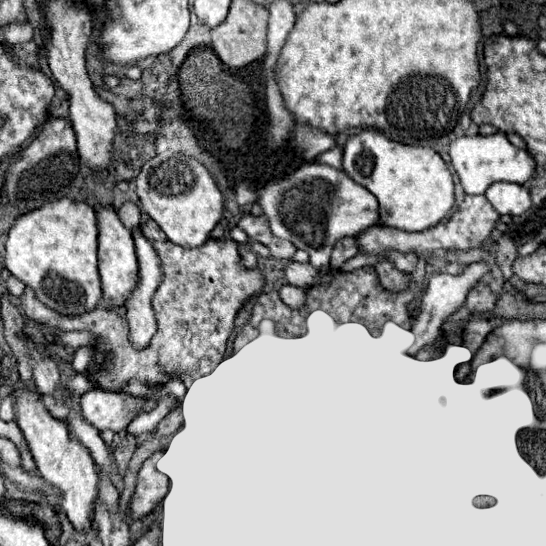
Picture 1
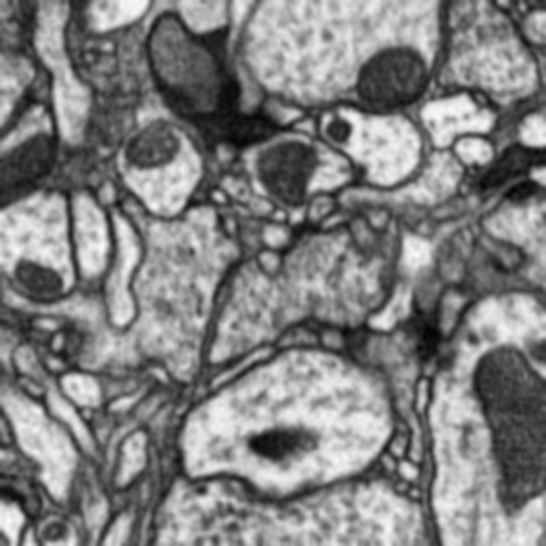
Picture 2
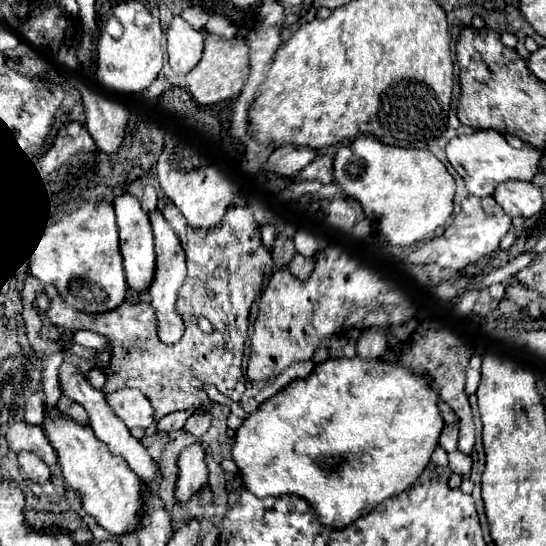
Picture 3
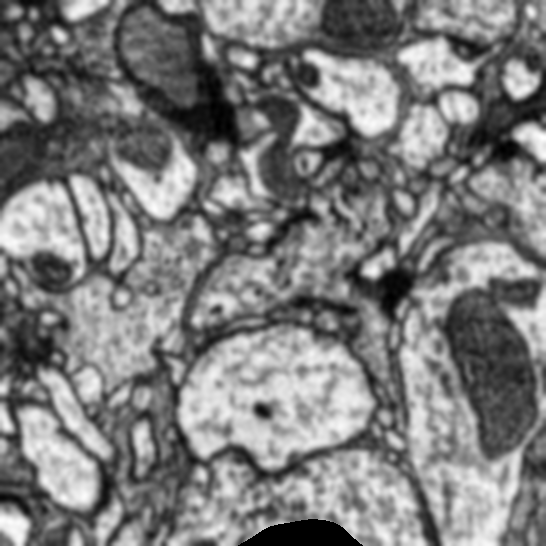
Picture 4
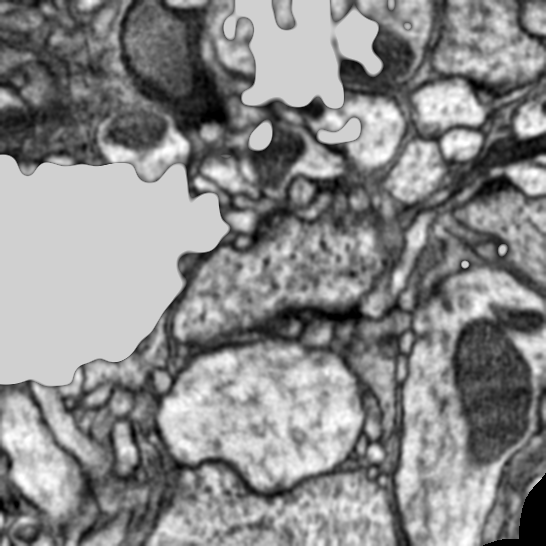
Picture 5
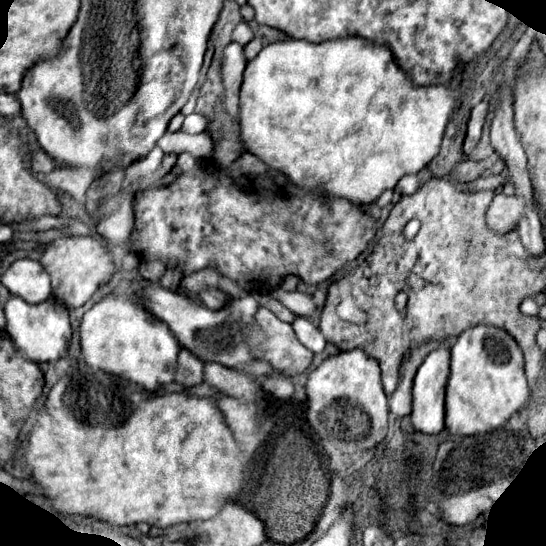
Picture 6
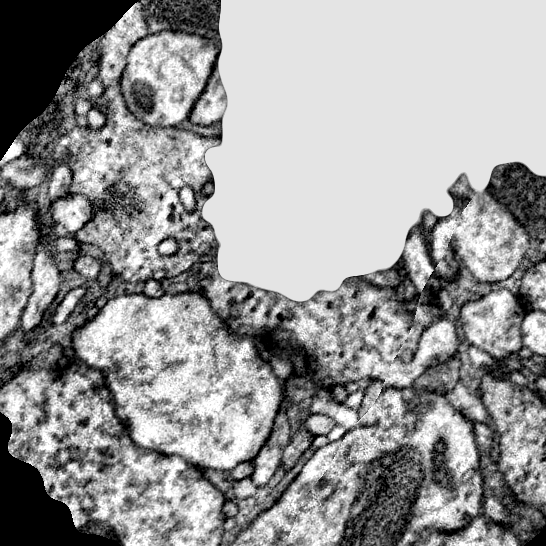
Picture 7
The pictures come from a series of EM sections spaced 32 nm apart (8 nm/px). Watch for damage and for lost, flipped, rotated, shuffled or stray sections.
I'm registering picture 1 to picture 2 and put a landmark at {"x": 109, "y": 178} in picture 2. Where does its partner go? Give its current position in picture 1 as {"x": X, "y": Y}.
{"x": 131, "y": 199}

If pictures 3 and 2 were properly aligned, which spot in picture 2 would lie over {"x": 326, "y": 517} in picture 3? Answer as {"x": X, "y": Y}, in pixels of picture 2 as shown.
{"x": 257, "y": 493}

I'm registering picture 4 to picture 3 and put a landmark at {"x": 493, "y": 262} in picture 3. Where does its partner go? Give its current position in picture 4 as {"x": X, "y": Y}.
{"x": 442, "y": 168}

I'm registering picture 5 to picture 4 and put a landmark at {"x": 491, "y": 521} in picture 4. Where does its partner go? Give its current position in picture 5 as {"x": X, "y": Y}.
{"x": 465, "y": 537}

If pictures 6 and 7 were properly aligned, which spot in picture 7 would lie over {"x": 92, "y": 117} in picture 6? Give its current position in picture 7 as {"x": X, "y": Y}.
{"x": 421, "y": 456}

